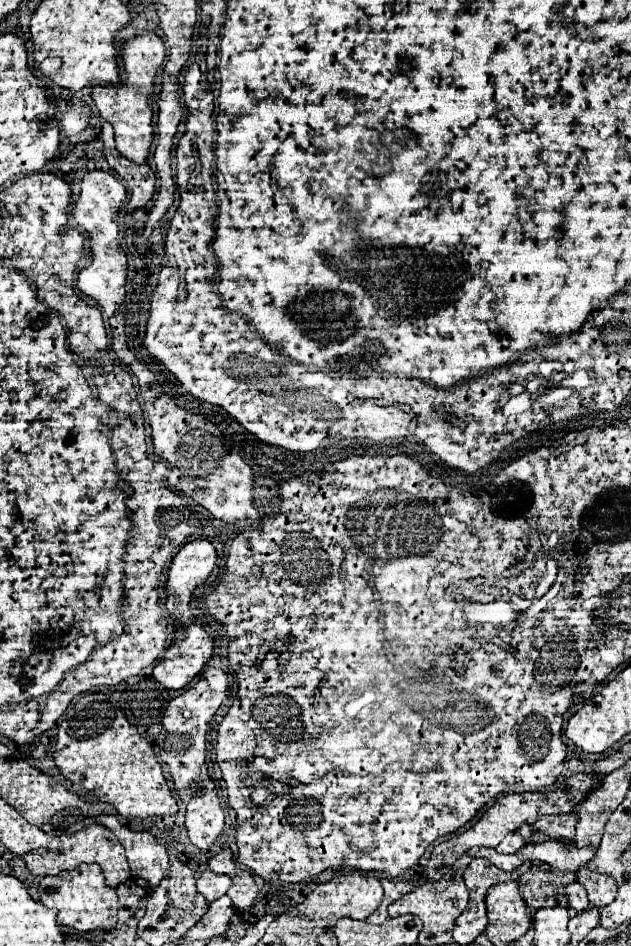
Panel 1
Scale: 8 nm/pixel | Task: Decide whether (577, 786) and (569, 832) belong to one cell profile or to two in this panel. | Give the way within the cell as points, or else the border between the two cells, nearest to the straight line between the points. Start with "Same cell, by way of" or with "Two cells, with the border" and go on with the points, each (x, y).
Two cells, with the border (518, 831), (518, 829), (523, 824), (533, 824), (533, 822), (536, 822), (541, 816), (571, 813), (572, 811), (574, 811)

